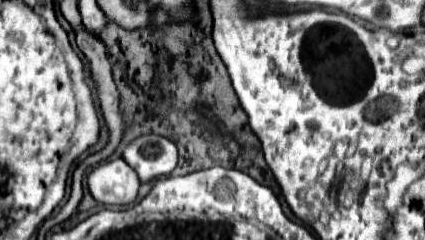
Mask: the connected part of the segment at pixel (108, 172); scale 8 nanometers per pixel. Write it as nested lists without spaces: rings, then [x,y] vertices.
[[[124,159],[100,163],[88,173],[90,193],[98,203],[104,205],[132,203],[138,195],[138,187],[140,179]]]

